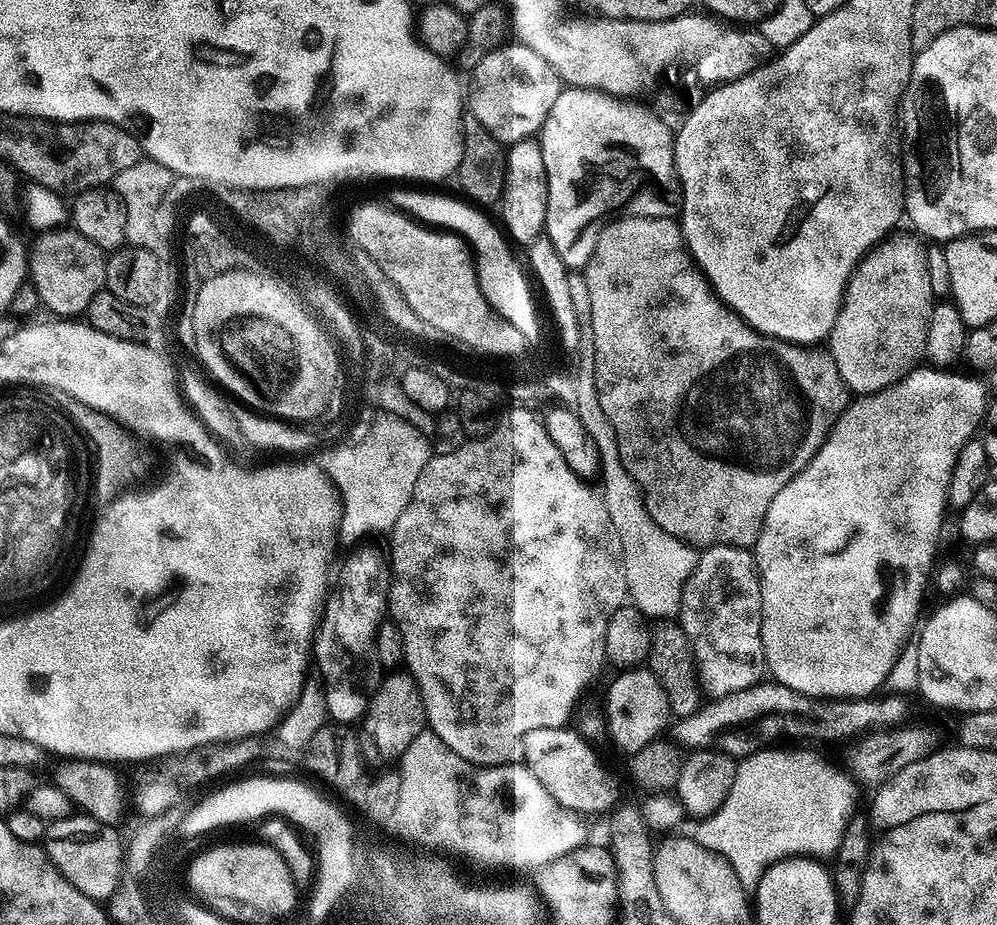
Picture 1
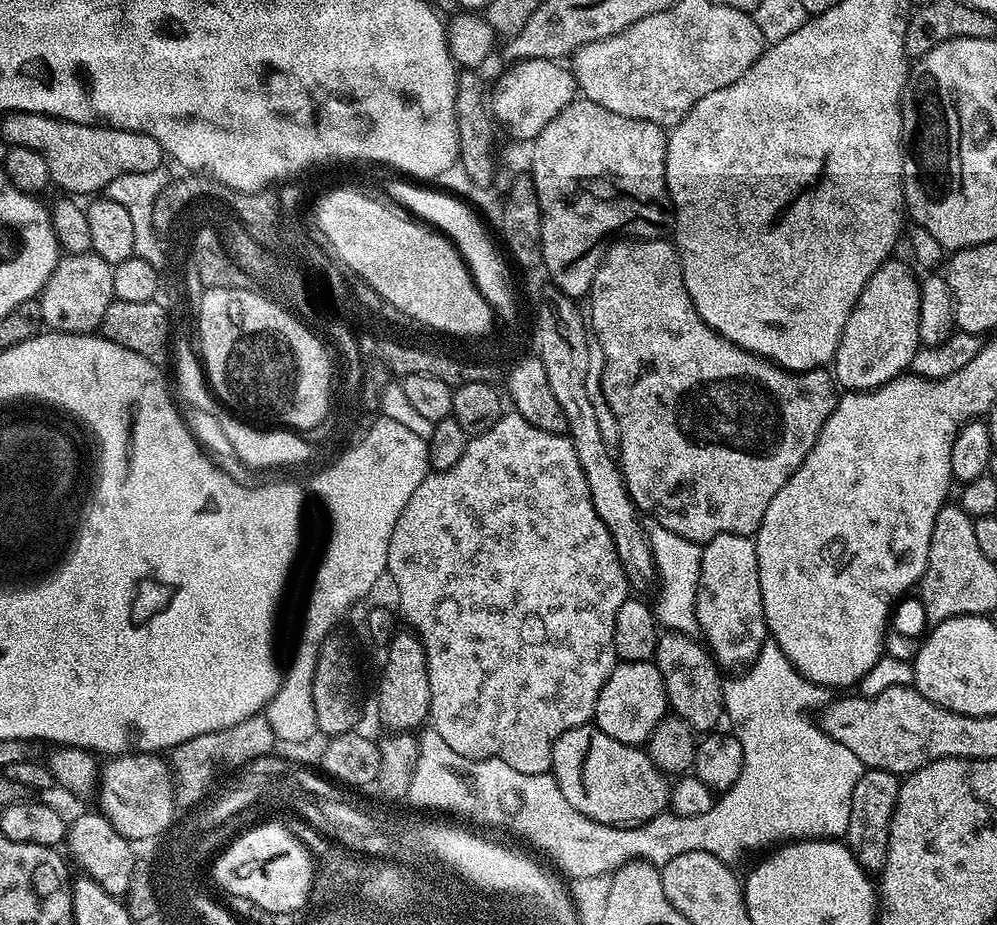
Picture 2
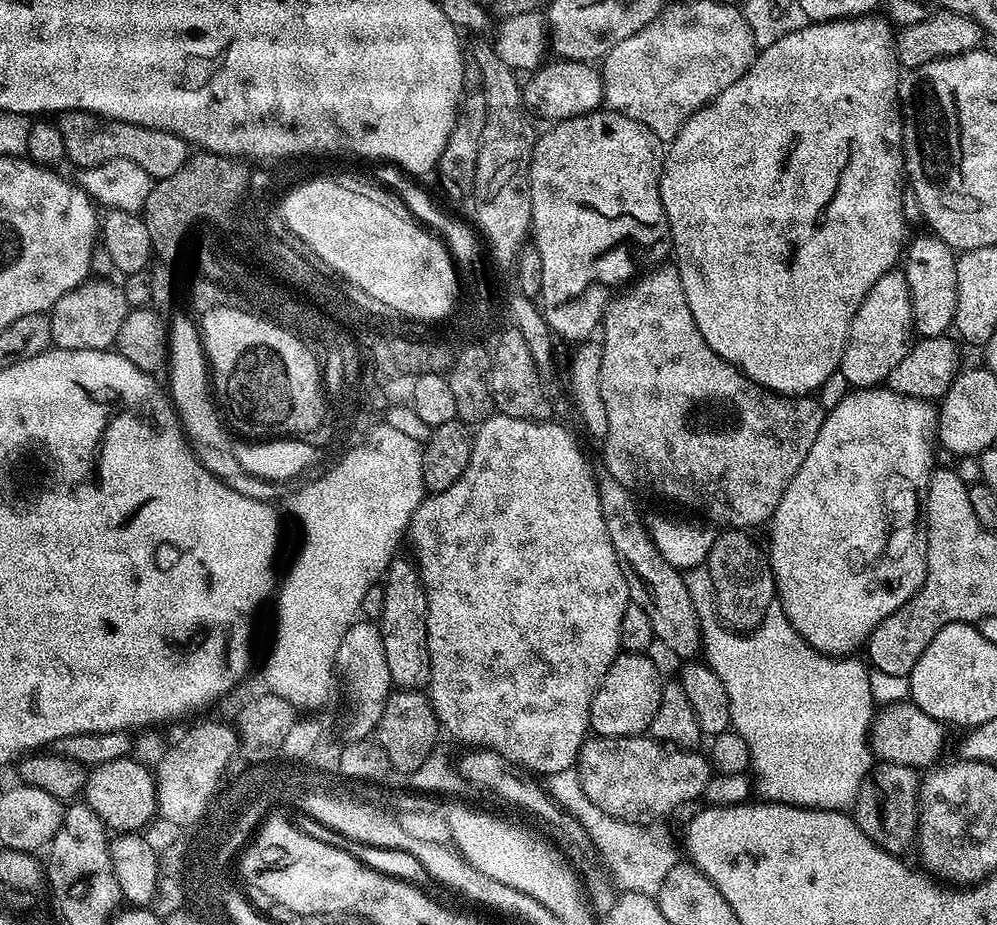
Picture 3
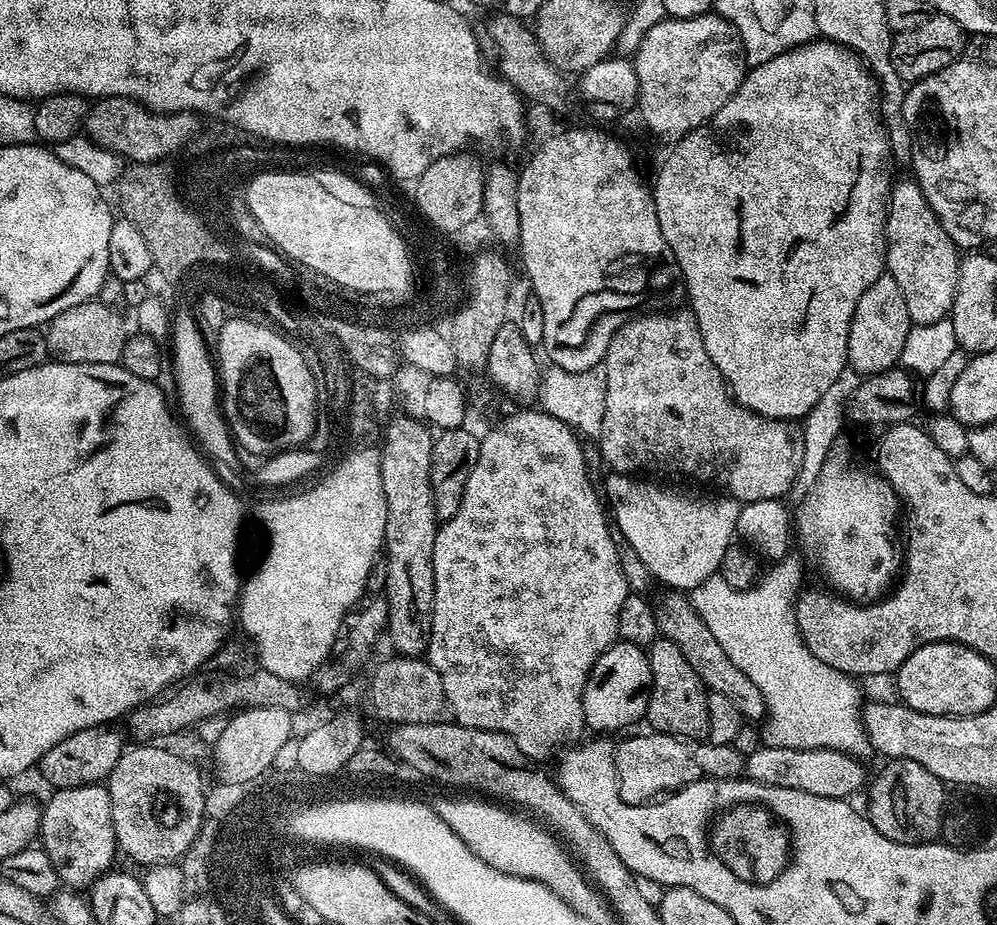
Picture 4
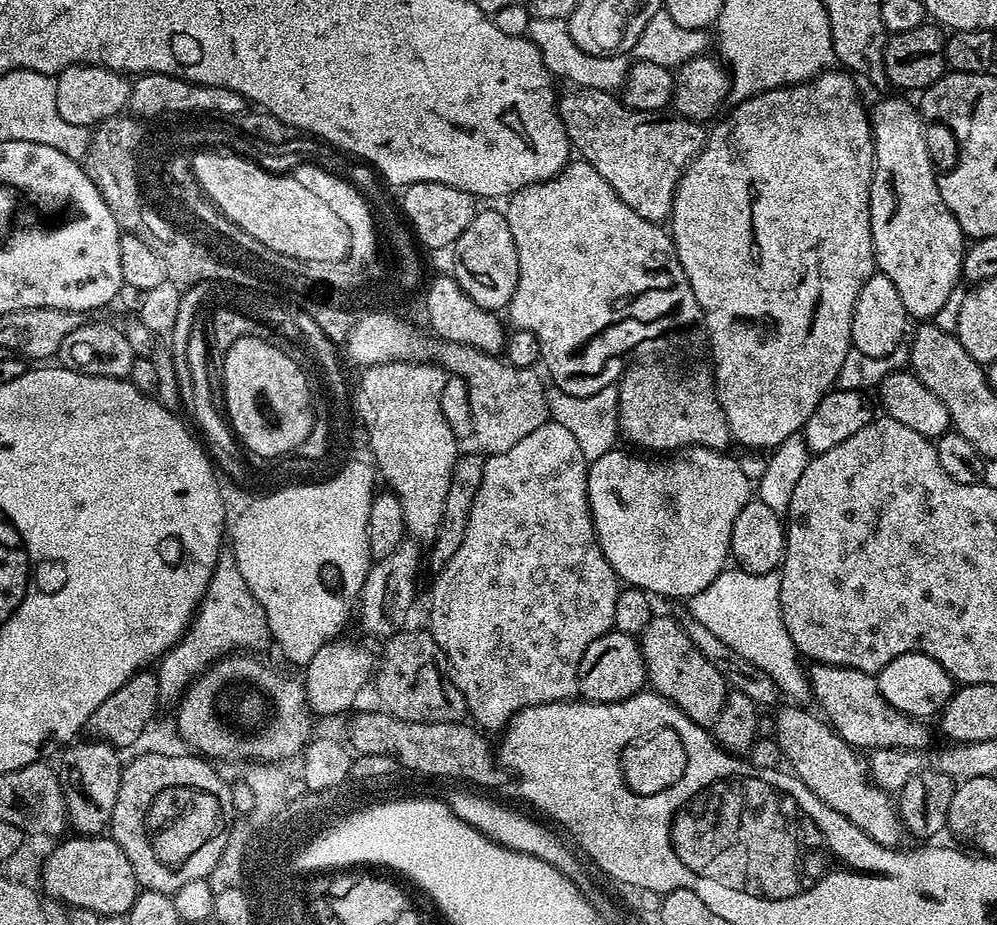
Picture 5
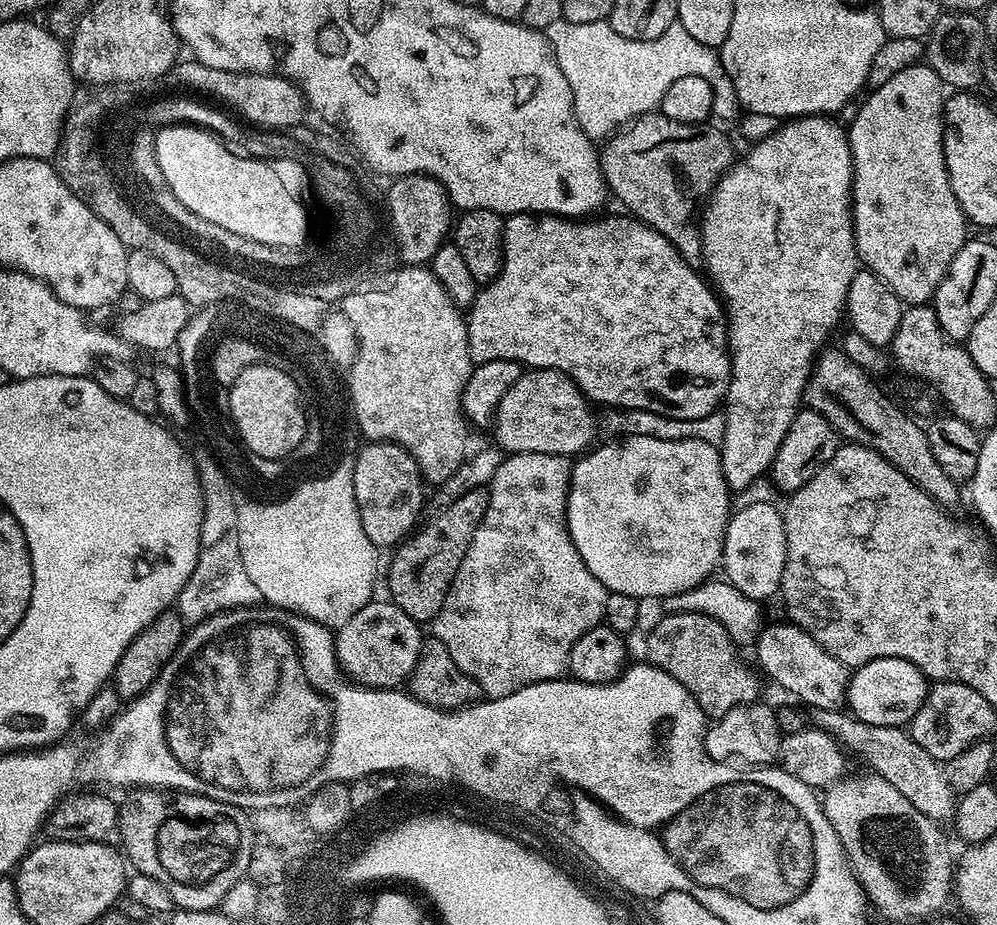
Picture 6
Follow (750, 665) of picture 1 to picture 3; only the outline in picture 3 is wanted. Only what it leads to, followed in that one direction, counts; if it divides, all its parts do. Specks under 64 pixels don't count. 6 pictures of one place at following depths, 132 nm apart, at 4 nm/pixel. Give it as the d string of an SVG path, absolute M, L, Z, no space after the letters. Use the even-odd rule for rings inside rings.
M724 530L713 539L706 567L712 579L716 611L723 623L733 630L751 630L764 621L768 607L774 603L776 580L766 559L766 552L744 530Z

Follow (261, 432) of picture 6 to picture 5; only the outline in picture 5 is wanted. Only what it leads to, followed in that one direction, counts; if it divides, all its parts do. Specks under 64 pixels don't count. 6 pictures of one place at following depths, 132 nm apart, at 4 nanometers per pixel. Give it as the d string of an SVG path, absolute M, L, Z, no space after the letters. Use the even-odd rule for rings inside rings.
M242 336L231 341L224 353L226 362L227 383L226 397L230 418L227 423L234 425L238 434L244 436L249 444L256 448L256 452L284 452L284 448L298 442L302 434L308 432L310 423L310 409L308 394L302 392L302 377L292 365L284 359L280 352L272 352L268 342L256 336Z

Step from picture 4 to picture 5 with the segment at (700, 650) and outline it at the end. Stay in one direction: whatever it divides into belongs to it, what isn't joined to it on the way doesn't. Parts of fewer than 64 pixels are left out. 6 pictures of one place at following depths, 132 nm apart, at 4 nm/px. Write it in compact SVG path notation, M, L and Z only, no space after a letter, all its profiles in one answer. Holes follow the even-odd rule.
M788 702L788 705L782 704L774 712L776 718L774 739L780 747L783 759L792 763L790 768L794 775L819 800L826 802L826 806L838 810L838 814L854 822L854 826L858 826L866 835L874 838L874 842L887 848L900 848L904 836L906 837L906 829L900 821L897 801L887 791L873 783L869 775L869 761L852 745L847 744L832 729L831 724L821 719L815 711L807 712L804 706L797 706L792 702Z

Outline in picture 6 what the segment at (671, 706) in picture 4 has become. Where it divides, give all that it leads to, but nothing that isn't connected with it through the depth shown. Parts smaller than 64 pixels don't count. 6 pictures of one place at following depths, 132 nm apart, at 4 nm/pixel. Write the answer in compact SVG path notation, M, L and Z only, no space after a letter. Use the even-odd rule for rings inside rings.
M669 612L661 617L661 620L649 630L648 641L644 644L645 650L648 651L647 663L653 664L655 668L666 670L666 674L670 674L670 678L678 678L678 682L682 682L682 686L686 686L686 690L690 690L694 702L698 702L705 717L718 718L722 714L734 710L734 706L754 704L761 699L761 677L759 675L756 677L740 661L740 656L736 653L737 645L718 621L697 612Z

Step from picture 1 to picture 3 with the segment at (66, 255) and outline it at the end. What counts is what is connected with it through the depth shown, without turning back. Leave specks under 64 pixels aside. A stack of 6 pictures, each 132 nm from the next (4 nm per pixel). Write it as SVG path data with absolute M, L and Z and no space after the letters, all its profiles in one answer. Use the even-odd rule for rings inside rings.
M87 278L77 288L58 298L50 310L50 334L55 347L107 352L115 345L126 305L121 289L110 283L107 279Z

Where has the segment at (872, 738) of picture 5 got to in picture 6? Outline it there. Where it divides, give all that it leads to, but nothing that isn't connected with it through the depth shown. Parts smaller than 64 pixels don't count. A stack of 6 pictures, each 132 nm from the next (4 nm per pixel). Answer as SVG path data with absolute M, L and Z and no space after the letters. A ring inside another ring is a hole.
M783 622L772 624L763 629L754 641L756 660L764 667L763 675L773 680L780 688L785 688L792 696L797 696L808 708L821 708L830 710L840 708L845 703L848 695L849 668L834 654L822 650L806 630L797 624Z

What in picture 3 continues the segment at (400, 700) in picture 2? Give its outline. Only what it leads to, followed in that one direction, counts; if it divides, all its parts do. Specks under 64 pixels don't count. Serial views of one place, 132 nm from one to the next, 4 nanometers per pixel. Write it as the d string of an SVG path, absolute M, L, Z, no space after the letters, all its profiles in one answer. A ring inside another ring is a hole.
M393 559L388 565L386 579L383 581L384 605L378 621L382 634L382 646L386 650L386 666L390 666L390 678L397 689L423 689L430 679L430 650L428 649L428 603L424 593L424 584L413 561Z

